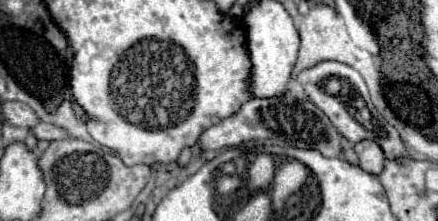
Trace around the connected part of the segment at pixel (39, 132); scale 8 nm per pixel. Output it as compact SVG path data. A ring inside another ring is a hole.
M38 123L38 125L34 125L30 131L36 135L36 139L44 139L44 141L66 139L66 137L68 137L68 133L66 133L64 129L58 129L58 127L48 125L48 123Z

